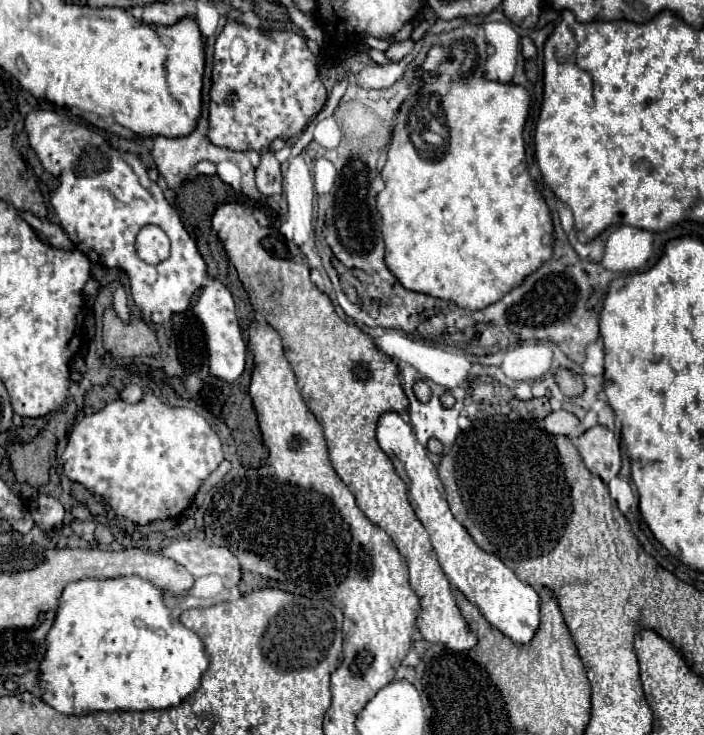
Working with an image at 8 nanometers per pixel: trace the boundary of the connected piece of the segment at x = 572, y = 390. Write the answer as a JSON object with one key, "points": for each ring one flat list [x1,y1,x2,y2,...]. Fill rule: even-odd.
{"points":[[557,369,555,373,555,381,559,385,559,389,569,395,569,397,577,397,585,391,585,385,583,385,583,379,581,375,569,371,569,369]]}

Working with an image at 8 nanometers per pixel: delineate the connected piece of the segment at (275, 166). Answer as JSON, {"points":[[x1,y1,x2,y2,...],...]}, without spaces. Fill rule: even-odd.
{"points":[[271,151,261,153,261,165,257,167,255,181,257,189,267,197,281,193,281,165]]}

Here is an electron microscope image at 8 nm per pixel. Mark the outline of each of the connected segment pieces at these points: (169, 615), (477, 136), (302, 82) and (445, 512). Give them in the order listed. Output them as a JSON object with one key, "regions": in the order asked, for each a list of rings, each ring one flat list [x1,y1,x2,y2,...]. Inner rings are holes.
{"regions":[[[203,576,198,578,192,589,187,591,181,596,173,596,168,593,161,593,155,585,151,583,103,583,99,579,83,579,83,581,77,581,77,583,71,583,65,587,65,595,59,599,59,609,57,609,57,617,55,617,55,623,47,635,47,657,45,661,41,663,41,673,39,673,39,679,41,679,41,687,43,687,43,701,49,703,51,707,55,707,59,713,65,713,65,715,85,715,89,711,115,711,115,709,129,709,129,711,147,711,147,709,167,709,167,707,173,707,173,705,179,705,189,693,195,693,201,685,201,675,203,671,207,669,209,665,209,657,205,653,205,647,203,647,203,641,193,633,189,631,187,627,183,627,179,623,179,615,183,611,189,611,189,609,181,609,179,607,179,601,187,595,191,597,197,597,197,599,213,599,217,597,219,593,223,593,227,588,222,583,214,579,213,576]],[[453,45,451,49,443,49,443,47,433,47,423,63,423,69,429,73,425,77,419,79,417,83,417,93,421,95,409,95,397,117,395,117,395,127,393,127,393,137,387,149,387,163,381,171,381,177,385,181,385,189,377,195,377,211,381,215,383,221,383,239,385,239,385,263,391,269,391,273,399,279,399,283,409,289,409,291,417,291,417,293,427,293,431,297,439,297,439,299,447,299,457,303,459,307,477,311,483,309,495,301,499,301,503,295,507,295,507,291,519,287,519,283,523,283,523,279,527,275,531,275,533,271,537,271,551,255,553,255,553,221,551,221,551,211,547,207,547,203,537,195,533,181,529,177,527,171,527,163,525,163,525,143,523,143,523,125,529,113,529,95,525,91,525,87,521,85,513,85,513,83,495,83,495,81,485,81,481,77,471,77,471,69,477,65,475,63,475,51,471,45]],[[229,21,229,23,225,25,225,29,221,31,221,35,219,35,217,43,215,43,215,59,213,59,213,87,211,87,211,105,209,105,209,139,211,139,211,143,215,143,215,145,219,145,219,147,225,147,225,149,233,149,233,151,261,151,261,149,267,149,269,143,275,141,275,139,281,139,281,137,283,137,283,139,287,141,287,139,291,139,291,137,301,135,303,129,307,127,307,123,323,109,325,99,327,99,327,93,325,93,325,85,323,85,323,81,319,79,319,73,317,73,317,57,307,49,307,43,305,43,305,39,303,39,299,33,295,33,295,31,253,29,253,27,249,27,249,25,245,25,245,23,237,23,237,21],[237,37,245,43,247,53,245,53,243,61,235,65,235,63,231,61,231,43,233,43,233,39,237,39]],[[383,413,377,425,377,441,379,447,393,461,397,475,405,481,409,489,409,501,423,527,431,537,431,545,437,553,443,573,449,577,451,585,459,589,475,607,479,607,481,615,503,635,507,635,517,645,527,645,539,627,539,595,535,589,519,581,519,577,495,555,485,553,471,539,467,529,451,515,443,491,443,483,437,475,435,465,427,457,427,449,417,443,417,437,411,425,399,413]]]}

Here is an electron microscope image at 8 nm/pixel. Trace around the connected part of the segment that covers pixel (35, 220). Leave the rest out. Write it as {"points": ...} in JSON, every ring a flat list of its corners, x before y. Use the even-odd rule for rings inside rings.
{"points":[[23,213,23,219,37,231,37,233,41,233,43,237,47,237,49,239,49,243,53,245,53,247,57,247,57,249,75,249,73,247,73,243,69,241,69,237,65,235,65,231,57,225,57,223,47,223,47,221,41,221,39,217,35,217,35,215,31,215,31,213]]}

